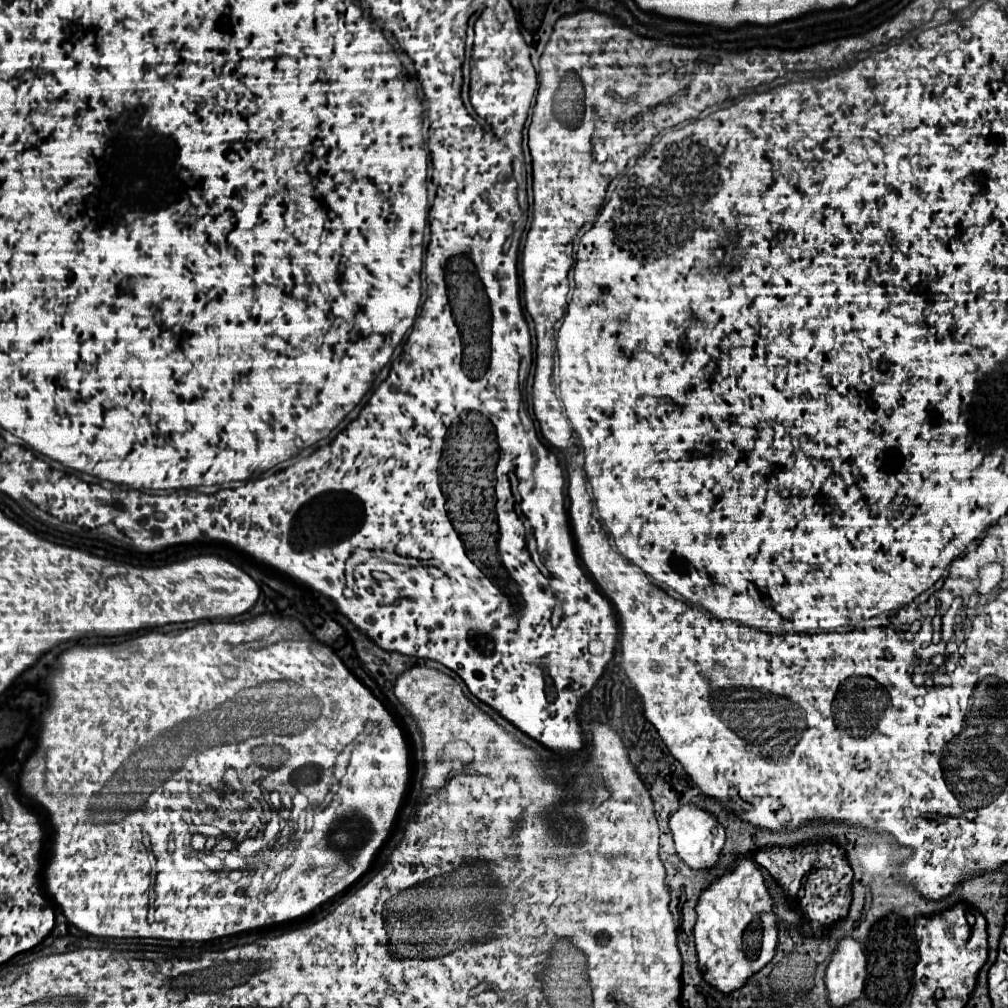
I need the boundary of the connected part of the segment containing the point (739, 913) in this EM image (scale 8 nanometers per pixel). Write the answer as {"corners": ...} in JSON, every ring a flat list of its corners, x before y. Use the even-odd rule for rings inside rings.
{"corners":[[740,857,736,869,712,883,696,905,698,921,694,927,698,969,708,985,728,995,746,985,746,981,768,965,778,943,776,915,764,877,754,861]]}

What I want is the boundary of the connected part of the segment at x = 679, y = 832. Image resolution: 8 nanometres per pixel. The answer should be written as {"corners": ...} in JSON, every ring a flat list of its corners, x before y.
{"corners":[[682,805,676,813,672,813,670,829,674,835,674,843,676,843,676,853,688,867,696,871,706,871,706,869,716,867,718,857,724,847,724,827,710,813,694,805]]}

